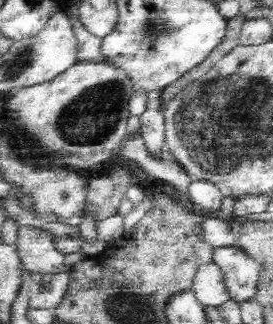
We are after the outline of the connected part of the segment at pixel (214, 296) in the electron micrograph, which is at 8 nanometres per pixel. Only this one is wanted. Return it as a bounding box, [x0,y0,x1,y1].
[191,261,230,306]

